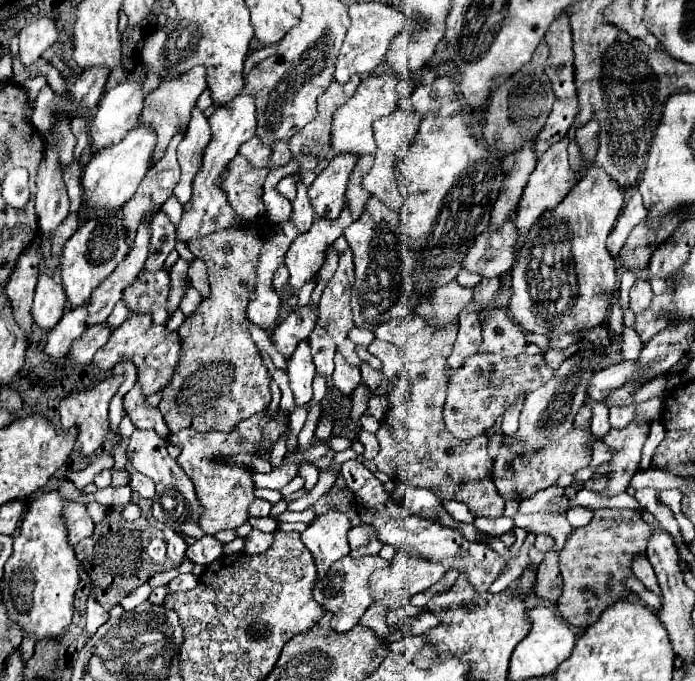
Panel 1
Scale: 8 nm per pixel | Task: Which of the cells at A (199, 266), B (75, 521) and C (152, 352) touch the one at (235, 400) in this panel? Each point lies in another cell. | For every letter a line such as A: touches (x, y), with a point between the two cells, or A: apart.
A: touches (206, 273)
B: apart
C: touches (179, 358)

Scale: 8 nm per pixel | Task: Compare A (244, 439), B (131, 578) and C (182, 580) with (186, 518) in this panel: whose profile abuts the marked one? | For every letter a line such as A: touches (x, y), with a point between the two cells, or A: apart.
A: touches (196, 495)
B: touches (153, 515)
C: apart

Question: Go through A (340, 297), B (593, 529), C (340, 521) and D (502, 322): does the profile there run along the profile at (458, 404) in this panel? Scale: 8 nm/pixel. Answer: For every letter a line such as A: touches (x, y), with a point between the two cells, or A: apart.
A: apart
B: apart
C: apart
D: touches (500, 354)

